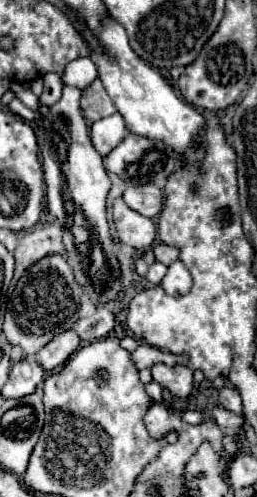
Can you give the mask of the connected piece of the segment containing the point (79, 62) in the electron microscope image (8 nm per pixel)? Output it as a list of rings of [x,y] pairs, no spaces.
[[[89,56],[79,57],[71,61],[65,71],[61,73],[63,85],[77,87],[80,90],[86,89],[87,85],[97,77],[97,67]]]

